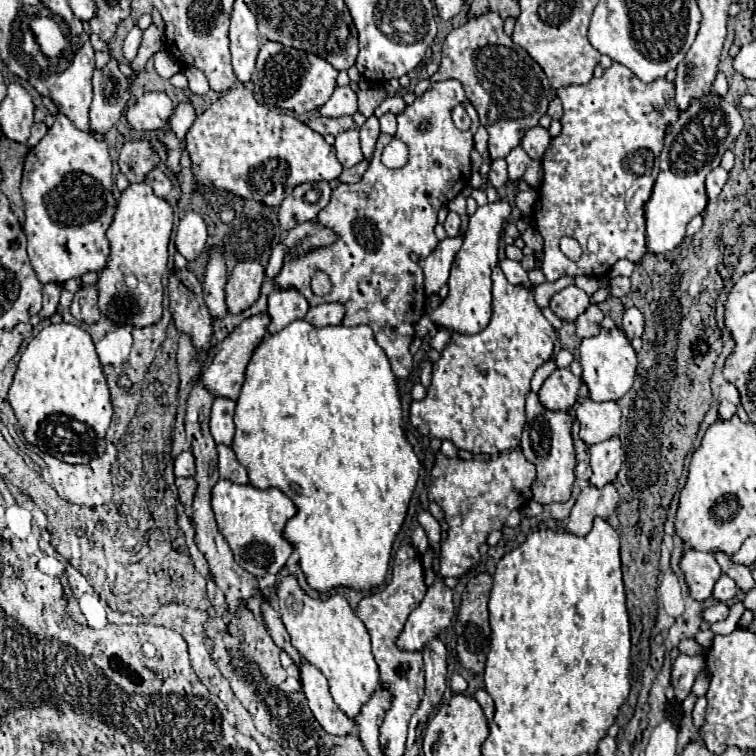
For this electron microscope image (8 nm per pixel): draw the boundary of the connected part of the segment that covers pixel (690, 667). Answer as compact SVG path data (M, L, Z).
M678 655L672 667L672 687L678 703L682 703L690 695L690 689L702 667L704 659L700 655Z

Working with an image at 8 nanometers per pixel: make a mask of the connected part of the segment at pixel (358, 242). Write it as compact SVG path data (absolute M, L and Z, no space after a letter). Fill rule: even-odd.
M446 79L432 83L420 99L398 115L398 131L392 137L378 137L374 159L364 177L358 183L338 185L332 191L330 203L314 219L318 225L332 229L338 239L328 247L312 249L300 257L284 257L284 265L274 277L276 289L296 289L312 307L320 303L342 303L346 309L342 325L372 327L398 379L406 379L412 373L414 359L410 343L414 339L414 325L424 315L426 305L422 267L410 259L410 253L416 253L422 261L438 245L434 235L436 213L470 183L470 151L474 149L474 133L478 127L478 113L466 99L460 81ZM460 103L472 119L468 131L460 131L452 121L452 109ZM420 121L428 121L430 129L424 133L418 131ZM392 139L408 145L408 163L400 169L388 169L380 161L382 149ZM316 271L324 271L332 281L332 291L322 297L310 289L310 279Z

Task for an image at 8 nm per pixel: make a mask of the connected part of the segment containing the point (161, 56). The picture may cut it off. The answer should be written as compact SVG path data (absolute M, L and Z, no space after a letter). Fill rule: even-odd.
M158 51L156 53L156 71L160 77L170 79L172 75L176 75L180 71L180 63L176 63L176 59L172 59L172 55L168 55L168 51Z

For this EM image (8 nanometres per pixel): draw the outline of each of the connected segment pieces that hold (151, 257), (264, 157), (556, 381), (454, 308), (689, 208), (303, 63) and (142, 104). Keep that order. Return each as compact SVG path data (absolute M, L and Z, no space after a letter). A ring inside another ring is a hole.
M132 183L122 191L114 221L106 231L110 255L96 281L100 315L116 327L150 327L162 319L162 275L168 263L172 217L174 213L166 199L152 195L146 183ZM130 281L134 281L134 285Z
M242 83L222 93L216 103L196 117L194 125L186 131L184 143L172 129L160 131L158 139L166 145L166 167L170 175L182 171L180 157L186 149L200 193L220 189L234 197L250 199L268 207L280 205L286 193L304 181L332 181L342 173L342 165L334 161L334 148L324 141L320 133L312 131L288 113L270 111L260 105L252 91Z
M556 369L542 383L538 399L548 411L568 411L576 403L580 385L582 379L572 375L570 369Z
M498 201L498 203L488 203L484 207L478 207L476 213L470 217L464 245L456 253L456 259L450 269L450 279L448 279L450 291L442 301L442 305L429 313L430 319L438 327L456 331L460 335L474 335L488 325L492 315L490 273L498 263L498 241L508 215L510 215L510 205L506 201Z
M714 93L708 95L708 99L700 99L700 103L692 103L692 107L680 113L678 121L668 127L664 149L660 153L660 173L650 199L644 203L648 253L662 255L682 243L690 219L706 209L706 175L720 165L722 155L732 147L742 127L744 121L734 103Z
M266 41L258 53L256 71L252 77L254 95L268 107L278 107L294 113L314 111L330 99L332 91L336 89L336 75L338 71L318 55L304 53L294 47L284 47L282 43Z
M152 91L138 97L136 103L126 109L126 121L136 131L160 131L168 125L172 111L174 105L170 97L162 91Z

